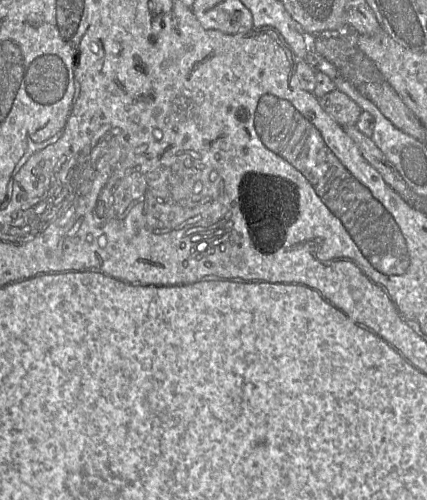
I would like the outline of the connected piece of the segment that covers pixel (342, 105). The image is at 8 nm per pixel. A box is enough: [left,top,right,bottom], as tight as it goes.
[318,89,361,126]

